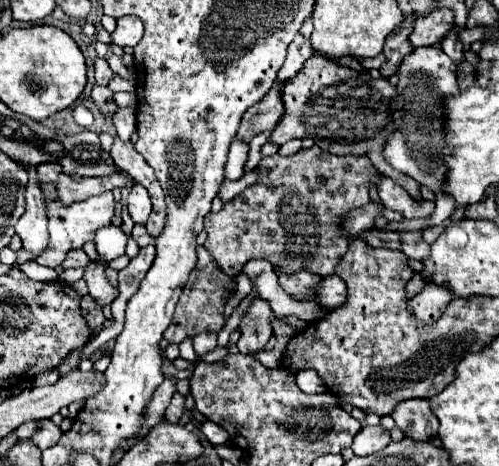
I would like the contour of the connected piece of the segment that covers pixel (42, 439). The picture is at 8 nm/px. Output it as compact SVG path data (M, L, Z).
M42 419L42 421L38 421L38 429L34 431L32 441L38 449L48 449L58 443L60 435L62 435L62 431L58 425L54 425L50 419Z

